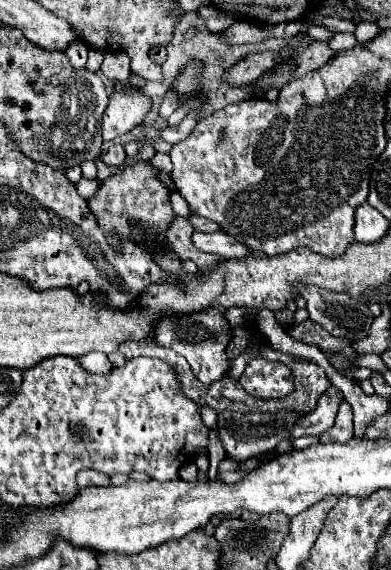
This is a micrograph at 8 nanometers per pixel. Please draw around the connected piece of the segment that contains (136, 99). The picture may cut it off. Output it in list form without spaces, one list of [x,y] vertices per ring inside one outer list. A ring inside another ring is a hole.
[[[134,91],[132,95],[114,93],[110,97],[108,109],[104,111],[104,121],[102,121],[104,141],[112,141],[116,135],[132,131],[138,123],[142,123],[148,109],[150,101],[142,97],[138,91]]]

